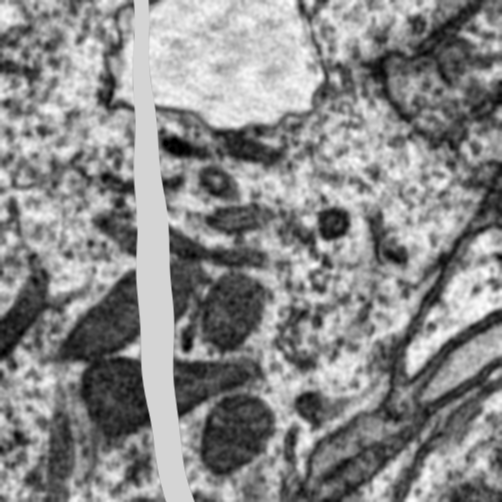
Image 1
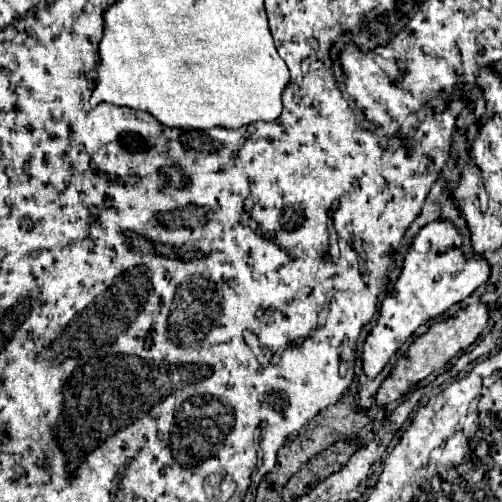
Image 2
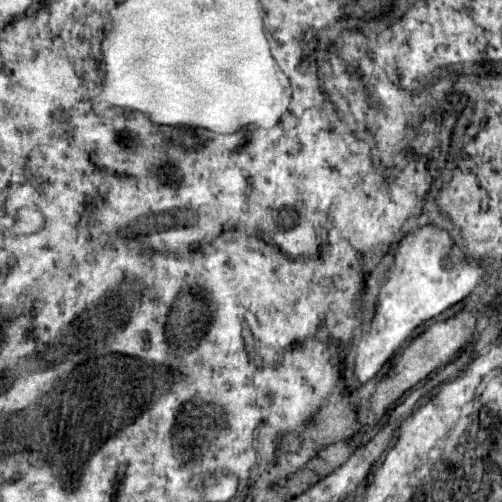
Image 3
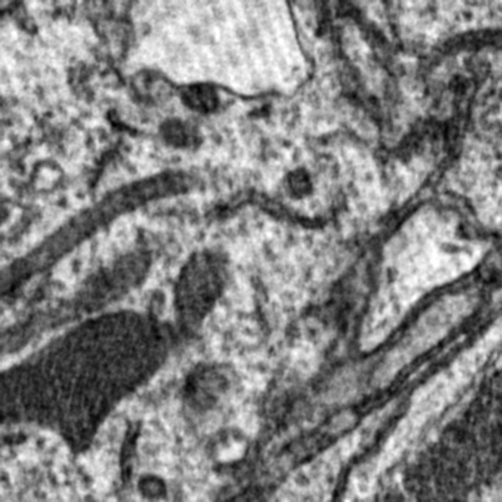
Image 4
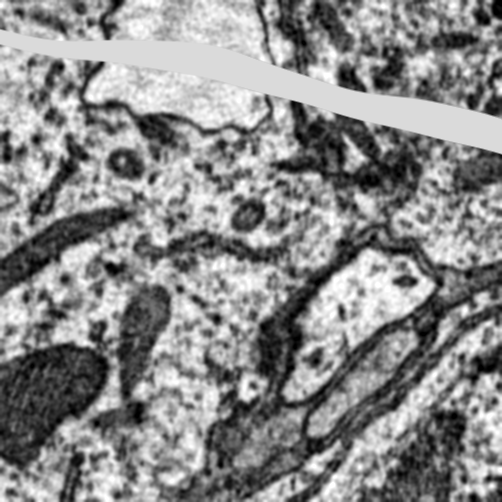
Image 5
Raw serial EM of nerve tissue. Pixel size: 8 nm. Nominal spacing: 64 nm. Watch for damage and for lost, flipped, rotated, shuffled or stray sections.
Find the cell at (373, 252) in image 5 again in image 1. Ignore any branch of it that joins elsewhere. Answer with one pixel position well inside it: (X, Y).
(479, 290)

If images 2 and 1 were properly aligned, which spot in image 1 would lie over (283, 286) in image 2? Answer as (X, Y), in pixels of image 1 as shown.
(318, 292)

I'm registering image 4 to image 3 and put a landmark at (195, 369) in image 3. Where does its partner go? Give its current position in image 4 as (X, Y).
(208, 330)

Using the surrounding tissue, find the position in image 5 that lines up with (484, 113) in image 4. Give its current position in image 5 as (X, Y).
(443, 152)

